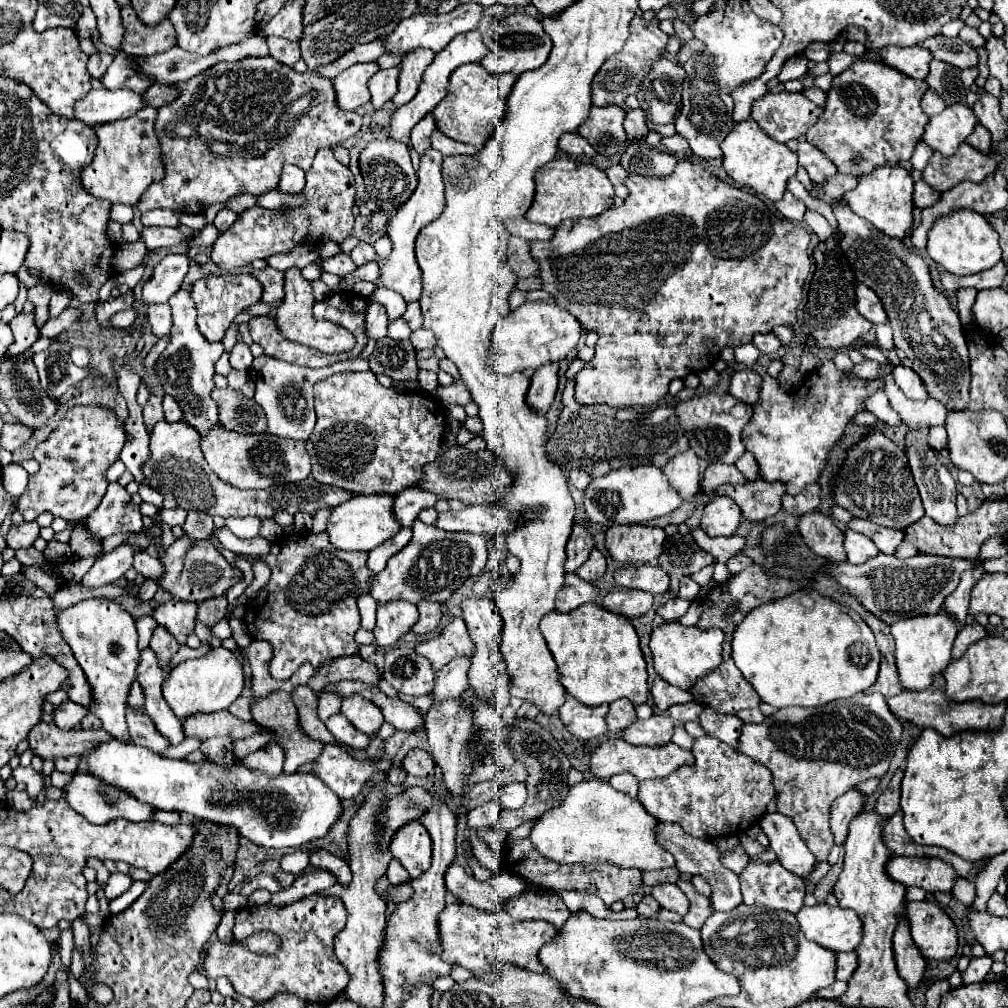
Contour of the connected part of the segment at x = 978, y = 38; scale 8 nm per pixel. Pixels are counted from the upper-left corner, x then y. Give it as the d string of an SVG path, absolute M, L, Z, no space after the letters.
M964 27L964 29L960 31L960 39L962 39L964 43L968 43L970 47L974 47L974 49L980 49L980 47L986 45L986 39L978 33L978 29L972 29L972 27Z

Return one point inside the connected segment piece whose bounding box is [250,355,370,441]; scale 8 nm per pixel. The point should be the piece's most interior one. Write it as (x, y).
(284, 391)

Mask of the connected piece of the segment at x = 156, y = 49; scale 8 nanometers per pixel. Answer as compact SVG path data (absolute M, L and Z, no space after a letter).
M132 5L124 7L120 15L124 27L124 39L120 51L128 55L156 55L176 45L176 31L168 19L162 21L158 27L146 27L138 19Z

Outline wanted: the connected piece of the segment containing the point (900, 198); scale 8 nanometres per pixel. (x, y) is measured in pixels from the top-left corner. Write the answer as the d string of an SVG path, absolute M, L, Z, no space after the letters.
M896 165L896 167L880 167L870 175L858 177L858 187L854 191L848 191L848 195L844 195L844 199L848 201L850 209L856 215L868 219L880 231L884 231L886 235L904 239L912 227L912 221L914 221L912 191L914 191L914 179L912 179L910 171Z

